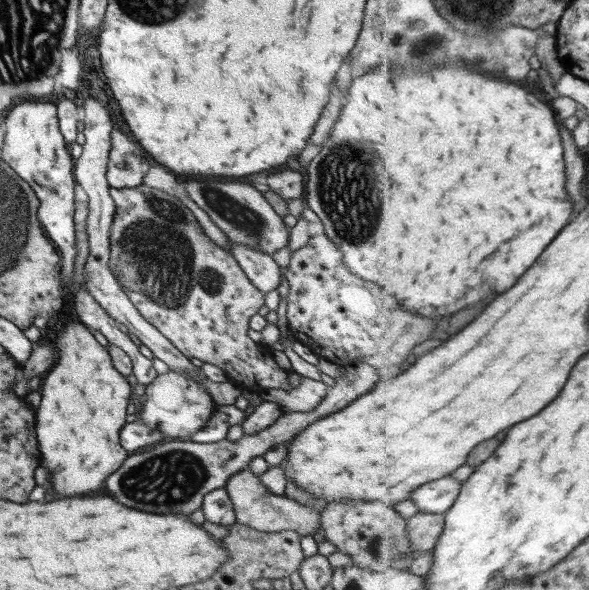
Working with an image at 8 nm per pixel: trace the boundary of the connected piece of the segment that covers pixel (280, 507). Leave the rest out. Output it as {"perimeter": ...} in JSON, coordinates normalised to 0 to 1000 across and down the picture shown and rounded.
{"perimeter":[[[423,793],[397,802],[387,812],[382,827],[396,853],[399,886],[458,903],[496,898],[506,902],[511,908],[531,908],[537,897],[543,898],[543,866],[530,858],[513,856],[492,842],[458,836],[458,829],[452,822],[445,822],[440,807],[431,805]]]}

